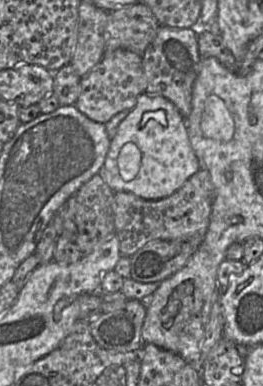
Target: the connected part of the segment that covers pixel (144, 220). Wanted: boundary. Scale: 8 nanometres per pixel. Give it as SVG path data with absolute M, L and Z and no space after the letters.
M190 177L183 186L172 195L159 200L145 200L129 192L115 192L114 220L115 235L120 241L121 256L131 257L140 248L155 240L188 240L193 236L204 239L210 224L212 200L209 200L195 177Z

